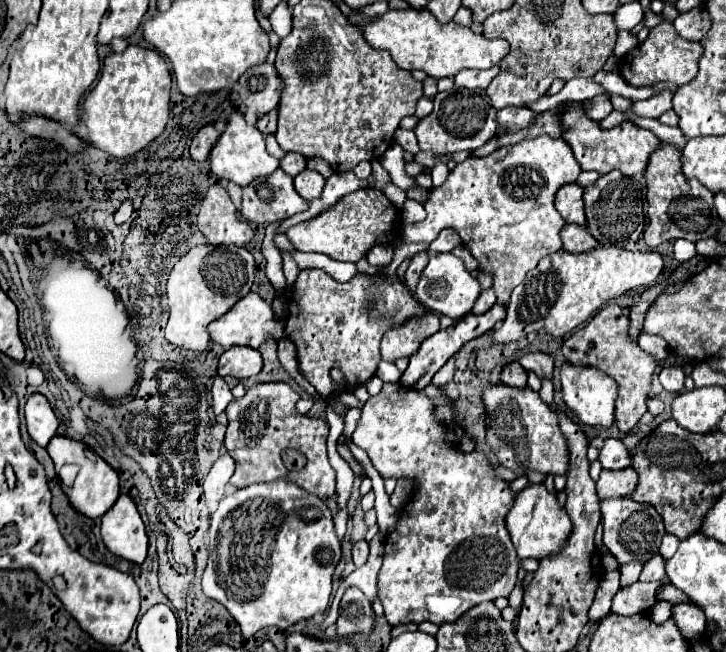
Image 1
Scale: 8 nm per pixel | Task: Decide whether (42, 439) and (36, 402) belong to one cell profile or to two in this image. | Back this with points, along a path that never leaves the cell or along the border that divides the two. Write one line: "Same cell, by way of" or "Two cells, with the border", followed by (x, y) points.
Same cell, by way of (46, 419)

